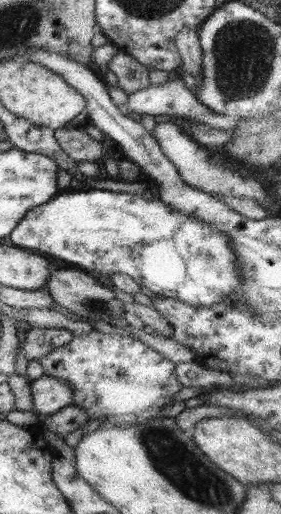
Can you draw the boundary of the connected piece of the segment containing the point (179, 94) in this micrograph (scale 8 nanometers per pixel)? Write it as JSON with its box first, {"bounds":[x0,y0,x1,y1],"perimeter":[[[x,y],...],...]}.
{"bounds":[126,79,239,132],"perimeter":[[[170,79],[162,85],[150,85],[146,89],[140,89],[129,94],[126,107],[129,112],[146,113],[146,115],[178,115],[178,117],[187,118],[188,120],[203,123],[212,129],[221,129],[222,131],[232,132],[238,125],[239,118],[212,112],[188,89],[180,79]]]}

